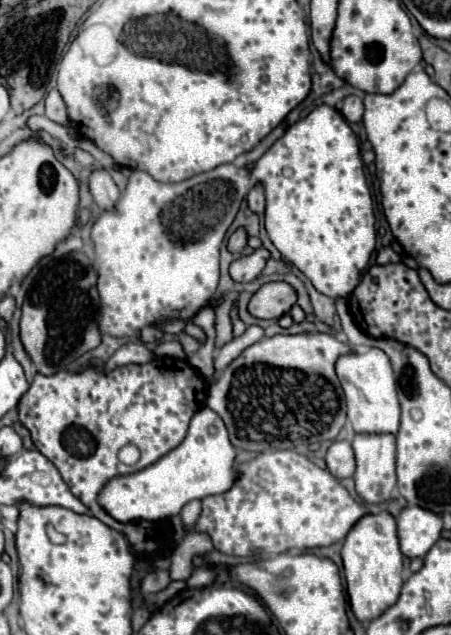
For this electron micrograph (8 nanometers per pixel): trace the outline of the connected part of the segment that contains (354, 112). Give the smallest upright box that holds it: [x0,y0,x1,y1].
[340,96,364,123]

